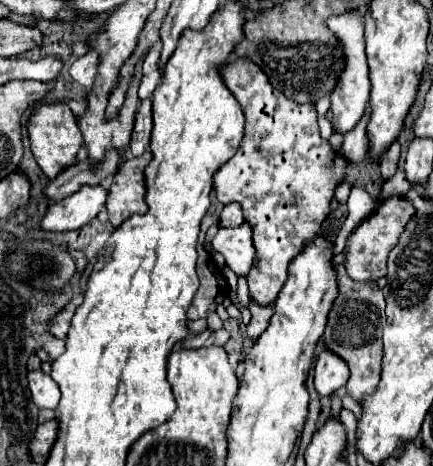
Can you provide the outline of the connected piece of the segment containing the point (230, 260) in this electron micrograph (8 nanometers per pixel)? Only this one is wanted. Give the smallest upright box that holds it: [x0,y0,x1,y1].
[212,224,254,276]

